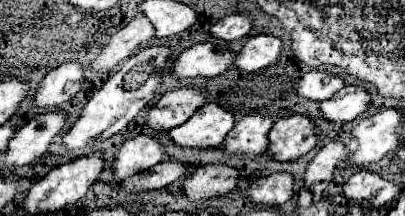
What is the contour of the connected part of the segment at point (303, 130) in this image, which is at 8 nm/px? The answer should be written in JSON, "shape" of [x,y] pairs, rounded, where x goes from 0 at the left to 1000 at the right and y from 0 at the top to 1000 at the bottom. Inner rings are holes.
{"shape":[[[719,532],[684,551],[664,606],[664,681],[654,718],[679,745],[743,736],[783,671],[778,579],[758,532]]]}

